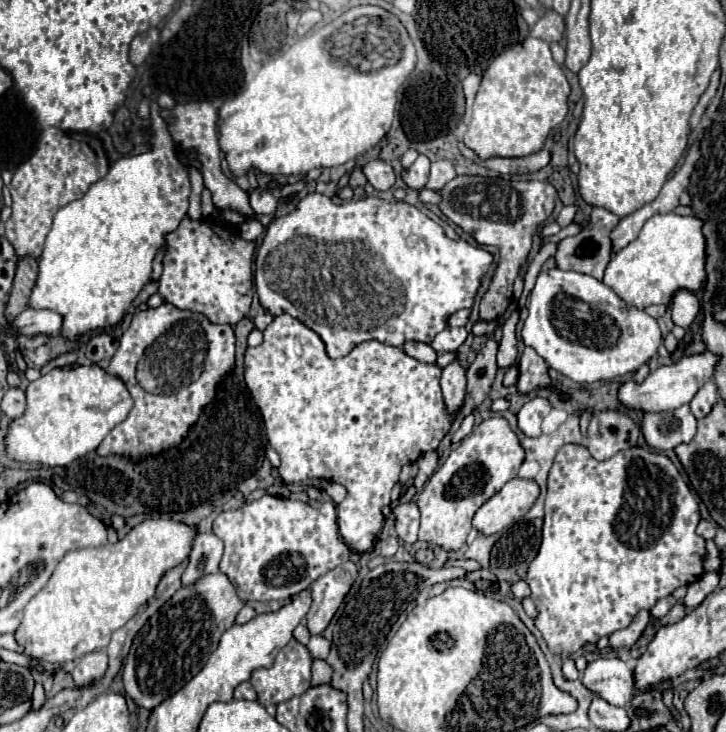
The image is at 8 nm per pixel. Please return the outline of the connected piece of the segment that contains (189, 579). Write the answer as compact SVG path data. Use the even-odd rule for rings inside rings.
M199 533L193 541L189 565L183 573L183 585L195 583L201 575L217 573L223 555L223 541L215 533Z

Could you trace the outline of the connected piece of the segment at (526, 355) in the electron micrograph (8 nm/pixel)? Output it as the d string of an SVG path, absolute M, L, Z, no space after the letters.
M523 349L521 359L519 359L517 393L527 395L527 393L541 389L541 387L551 387L549 367L533 349Z

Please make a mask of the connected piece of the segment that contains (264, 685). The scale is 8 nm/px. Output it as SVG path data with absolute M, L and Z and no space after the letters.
M291 639L283 647L269 669L255 669L251 673L251 685L257 691L257 701L267 705L279 705L295 695L303 695L311 687L311 663L313 657L305 645Z

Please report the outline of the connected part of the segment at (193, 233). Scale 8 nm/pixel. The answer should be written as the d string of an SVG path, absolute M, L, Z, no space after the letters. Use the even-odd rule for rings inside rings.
M183 217L179 227L165 235L165 257L163 257L163 273L159 279L157 293L165 303L171 303L179 309L195 311L205 315L211 323L227 323L235 327L245 315L249 315L249 307L253 301L253 253L255 241L245 241L237 235L233 227L225 227L223 223L205 223L209 219L191 219Z

